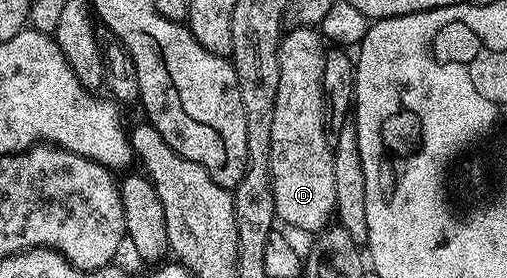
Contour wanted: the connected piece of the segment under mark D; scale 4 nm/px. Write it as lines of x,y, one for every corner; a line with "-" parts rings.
317,28
292,29
283,36
278,46
280,63
280,87
276,87
276,103
272,111
272,151
270,152
270,174
274,188
274,216
279,222
303,229
309,235
317,235
331,224
336,207
336,178
332,172
334,151
324,131
324,59
327,46

